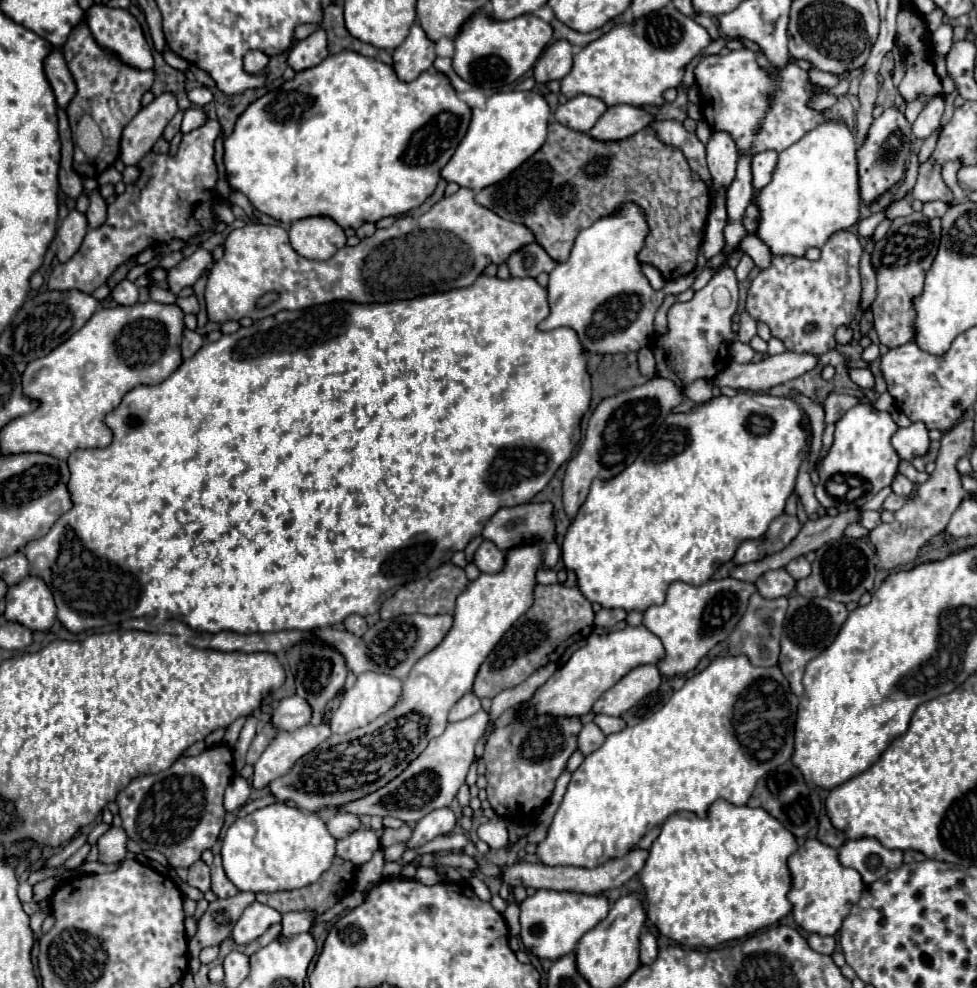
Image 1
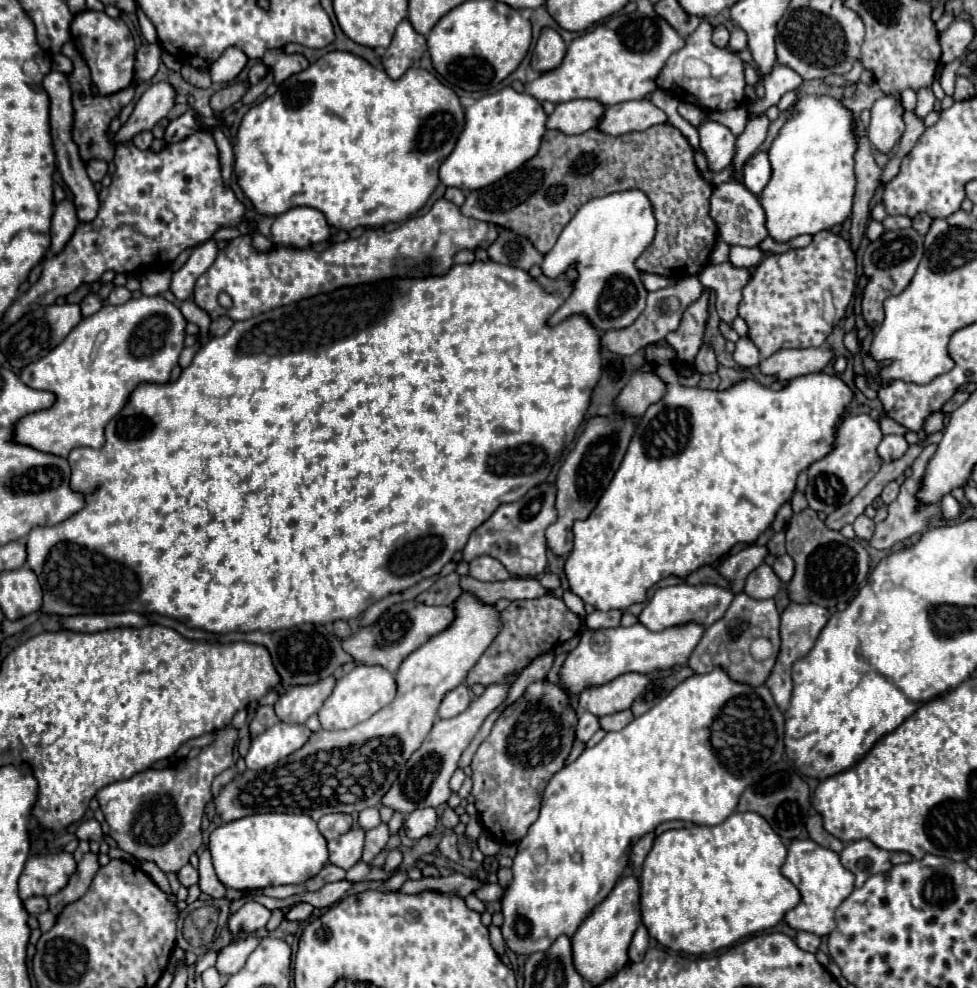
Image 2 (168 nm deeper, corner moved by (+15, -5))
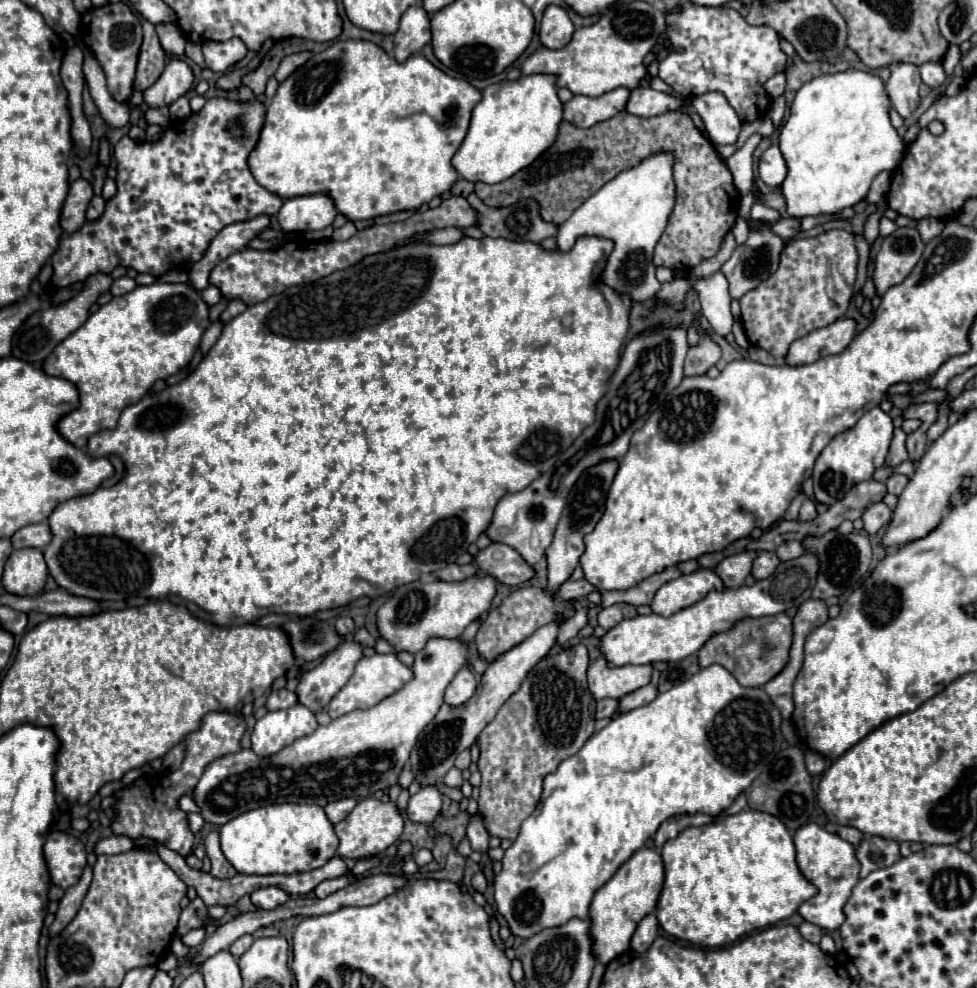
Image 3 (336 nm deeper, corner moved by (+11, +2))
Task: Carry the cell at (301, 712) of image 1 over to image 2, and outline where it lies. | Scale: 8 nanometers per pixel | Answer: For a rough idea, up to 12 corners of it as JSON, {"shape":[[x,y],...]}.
{"shape":[[334,677],[292,687],[274,705],[282,723],[306,723],[334,689]]}

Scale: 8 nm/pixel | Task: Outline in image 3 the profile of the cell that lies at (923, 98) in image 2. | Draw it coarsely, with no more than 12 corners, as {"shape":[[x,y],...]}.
{"shape":[[942,62],[920,66],[922,82],[936,88],[946,82]]}

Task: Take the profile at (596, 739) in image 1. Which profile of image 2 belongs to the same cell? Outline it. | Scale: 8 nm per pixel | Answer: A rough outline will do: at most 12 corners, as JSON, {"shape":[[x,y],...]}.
{"shape":[[582,713],[576,739],[586,743],[600,729],[598,717]]}

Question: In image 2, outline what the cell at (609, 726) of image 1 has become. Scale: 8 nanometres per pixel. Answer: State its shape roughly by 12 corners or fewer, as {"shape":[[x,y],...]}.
{"shape":[[630,711],[600,717],[600,729],[620,731],[634,717]]}

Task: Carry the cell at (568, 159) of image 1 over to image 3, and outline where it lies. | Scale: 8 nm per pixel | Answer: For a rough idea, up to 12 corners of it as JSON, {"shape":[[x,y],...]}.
{"shape":[[684,110],[562,122],[534,164],[474,192],[536,198],[562,224],[608,180],[676,156],[676,206],[654,264],[718,252],[740,192]]}

